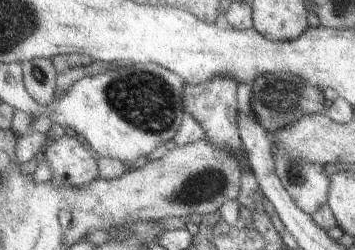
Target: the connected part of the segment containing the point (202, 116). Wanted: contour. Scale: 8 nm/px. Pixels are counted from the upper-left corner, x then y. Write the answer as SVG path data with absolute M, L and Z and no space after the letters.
M228 76L212 77L199 84L184 84L182 90L183 110L192 116L204 130L205 137L219 146L241 147L241 139L237 126L237 87L239 83Z

